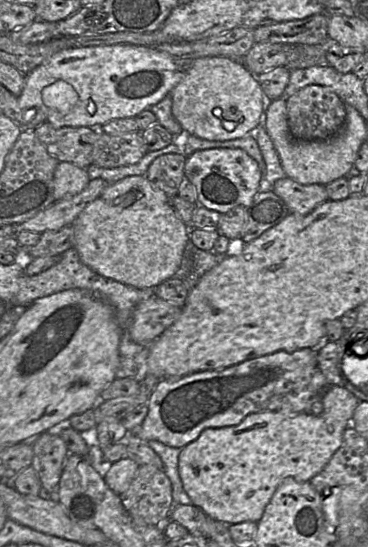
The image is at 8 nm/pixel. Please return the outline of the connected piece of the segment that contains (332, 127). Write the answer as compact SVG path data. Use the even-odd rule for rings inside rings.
M308 85L286 99L287 120L291 135L298 140L327 140L343 126L346 118L345 104L327 87Z

